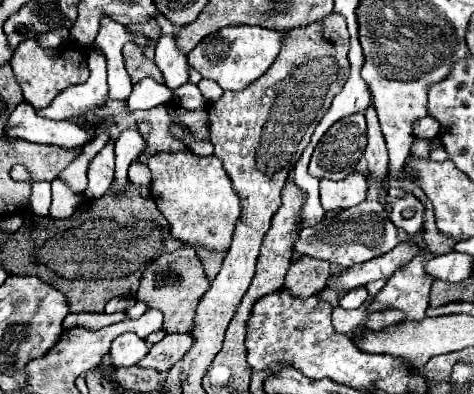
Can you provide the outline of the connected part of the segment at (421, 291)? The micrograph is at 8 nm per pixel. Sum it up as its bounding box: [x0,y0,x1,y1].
[368,230,432,322]

